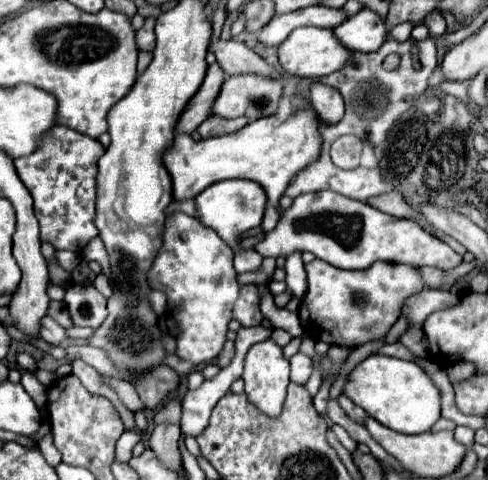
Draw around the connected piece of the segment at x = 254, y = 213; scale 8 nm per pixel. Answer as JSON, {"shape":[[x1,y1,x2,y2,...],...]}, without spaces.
{"shape":[[235,179,235,181,219,181,217,185,207,187,203,193,195,197,197,205,197,219,201,225,207,225,213,229,235,253,235,271,245,273,245,271,257,271,261,267,263,257,251,247,243,249,241,247,241,235,249,229,255,229,261,225,263,211,265,211,265,193,261,185,247,181,247,179]]}

